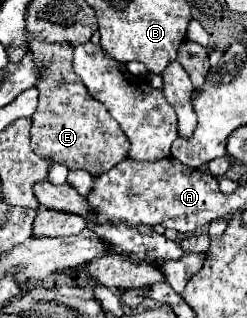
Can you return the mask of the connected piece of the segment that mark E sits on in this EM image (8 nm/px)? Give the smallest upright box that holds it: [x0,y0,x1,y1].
[31,42,127,176]

